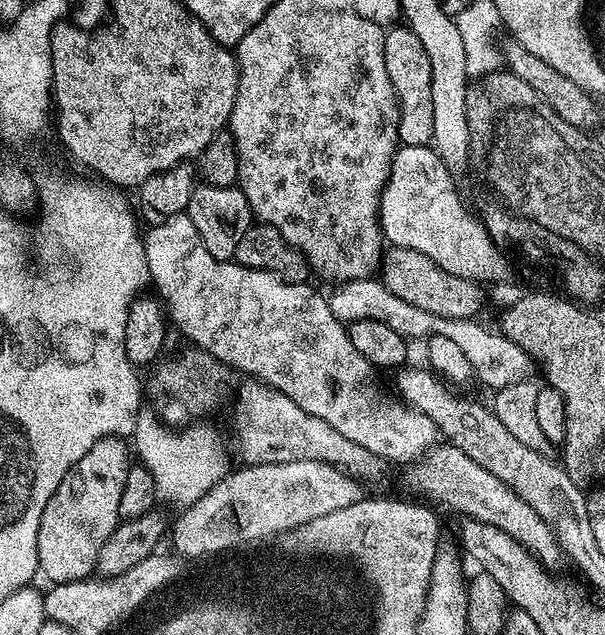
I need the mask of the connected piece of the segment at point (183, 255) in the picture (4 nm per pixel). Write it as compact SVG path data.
M186 213L173 214L155 221L150 231L145 231L142 248L146 253L146 263L153 289L158 289L165 313L169 321L187 338L187 343L210 354L227 368L236 369L242 376L263 382L274 390L279 390L288 400L300 404L306 414L324 420L352 440L360 448L368 448L387 463L402 462L413 464L423 457L439 441L438 426L428 420L428 416L415 412L399 401L390 401L386 394L378 394L370 383L372 367L352 345L349 329L332 316L329 301L322 298L310 284L288 284L272 272L244 268L233 260L221 262L204 248L196 232L196 224Z

